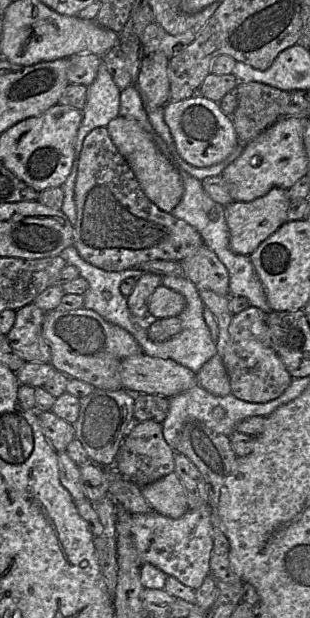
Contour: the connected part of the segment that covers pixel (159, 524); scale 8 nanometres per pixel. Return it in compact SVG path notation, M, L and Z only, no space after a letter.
M209 504L188 510L178 519L165 517L155 511L132 514L131 533L141 565L151 564L194 591L201 587L204 579L209 575L213 549Z

